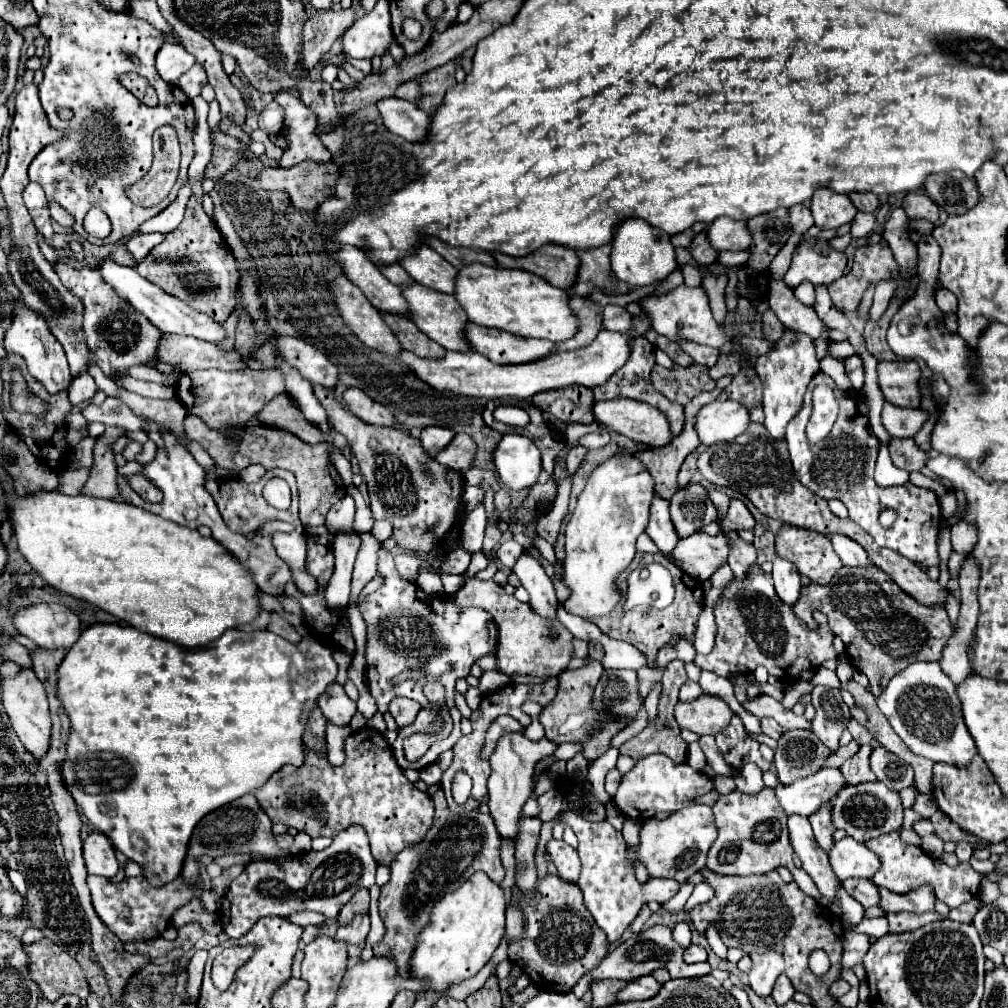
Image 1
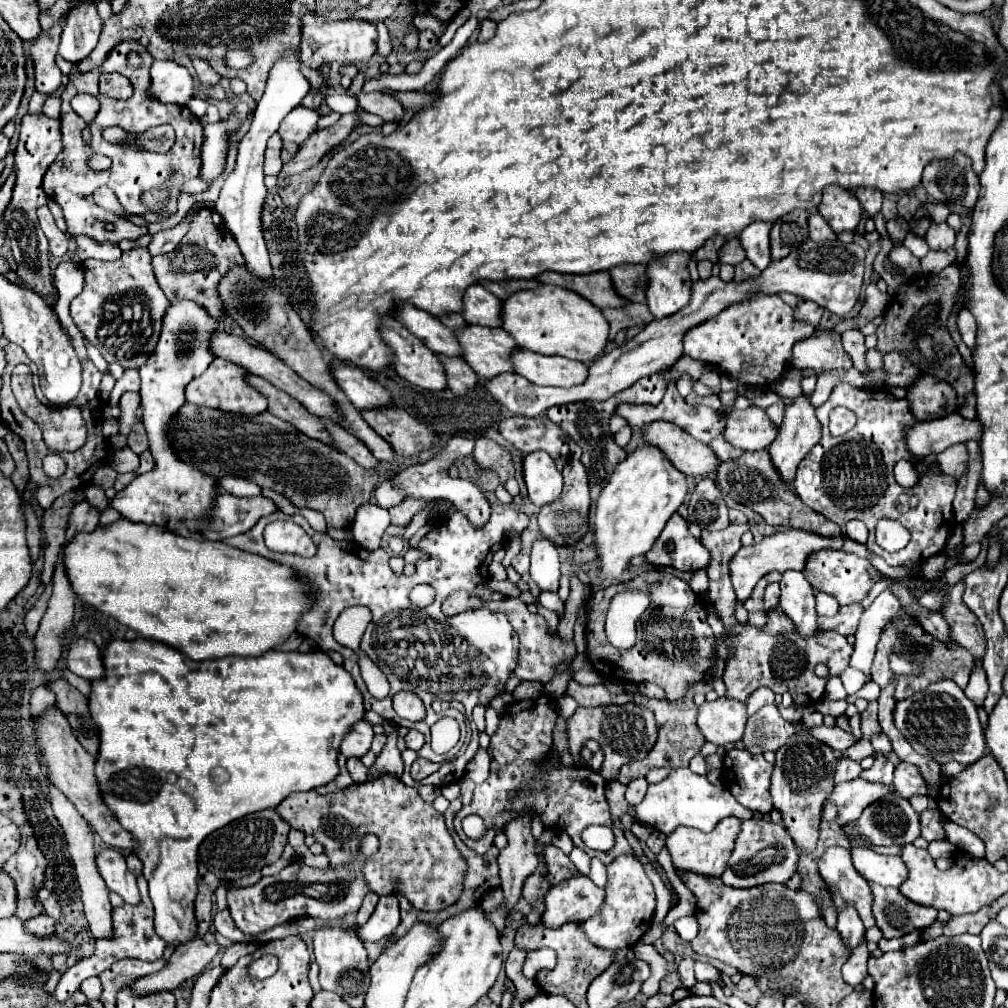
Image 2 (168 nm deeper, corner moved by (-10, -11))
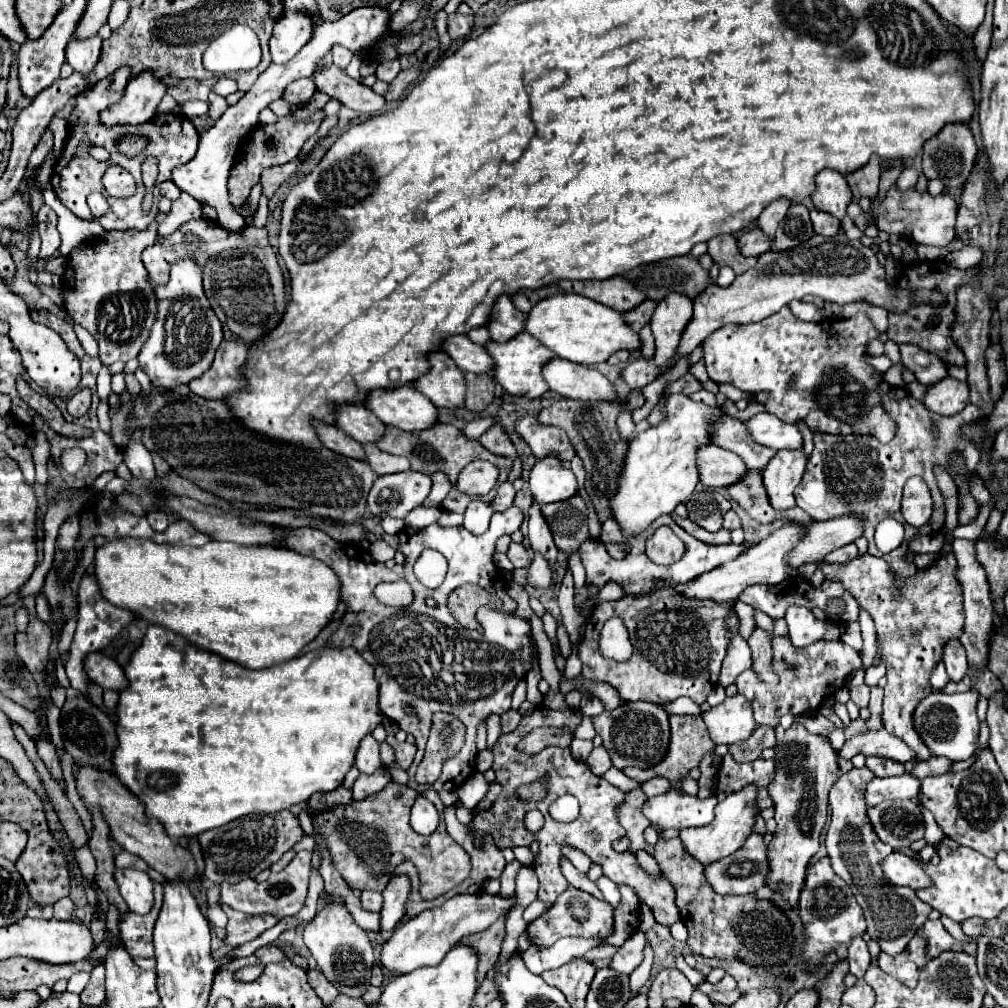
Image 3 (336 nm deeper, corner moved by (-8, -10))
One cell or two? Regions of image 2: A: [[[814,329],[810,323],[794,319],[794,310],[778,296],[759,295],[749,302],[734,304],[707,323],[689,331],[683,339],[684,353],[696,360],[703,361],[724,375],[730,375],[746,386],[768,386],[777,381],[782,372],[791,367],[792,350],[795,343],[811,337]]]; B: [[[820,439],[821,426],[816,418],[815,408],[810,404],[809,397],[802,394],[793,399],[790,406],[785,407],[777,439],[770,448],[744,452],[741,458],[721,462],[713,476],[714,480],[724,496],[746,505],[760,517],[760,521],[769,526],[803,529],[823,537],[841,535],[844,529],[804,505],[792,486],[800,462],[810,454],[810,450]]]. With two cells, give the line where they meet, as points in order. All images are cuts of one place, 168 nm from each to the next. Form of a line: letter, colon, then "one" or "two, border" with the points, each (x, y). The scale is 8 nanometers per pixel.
A: one
B: two, border (767, 449), (774, 470), (785, 485), (791, 485)

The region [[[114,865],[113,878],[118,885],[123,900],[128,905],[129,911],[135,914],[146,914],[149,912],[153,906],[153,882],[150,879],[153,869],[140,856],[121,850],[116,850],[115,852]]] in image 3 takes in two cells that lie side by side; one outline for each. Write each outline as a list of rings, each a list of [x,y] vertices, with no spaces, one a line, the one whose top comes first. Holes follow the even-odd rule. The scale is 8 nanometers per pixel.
[[[116,850],[114,858],[115,867],[133,868],[135,870],[140,870],[142,872],[148,873],[150,875],[153,869],[147,862],[144,862],[140,856],[131,854],[128,851]]]
[[[115,867],[113,878],[129,911],[146,914],[152,909],[153,882],[148,873],[133,868]]]

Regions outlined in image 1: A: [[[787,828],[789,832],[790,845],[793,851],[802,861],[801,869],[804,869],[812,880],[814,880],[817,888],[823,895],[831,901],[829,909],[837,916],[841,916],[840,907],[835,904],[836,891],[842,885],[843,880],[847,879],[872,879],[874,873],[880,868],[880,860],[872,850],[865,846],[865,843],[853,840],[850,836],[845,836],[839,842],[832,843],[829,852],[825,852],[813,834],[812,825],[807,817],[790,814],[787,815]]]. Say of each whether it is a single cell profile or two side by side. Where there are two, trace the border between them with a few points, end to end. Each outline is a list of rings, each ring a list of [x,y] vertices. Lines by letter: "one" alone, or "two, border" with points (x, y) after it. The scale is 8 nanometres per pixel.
A: two, border (827, 852), (828, 866), (841, 883)

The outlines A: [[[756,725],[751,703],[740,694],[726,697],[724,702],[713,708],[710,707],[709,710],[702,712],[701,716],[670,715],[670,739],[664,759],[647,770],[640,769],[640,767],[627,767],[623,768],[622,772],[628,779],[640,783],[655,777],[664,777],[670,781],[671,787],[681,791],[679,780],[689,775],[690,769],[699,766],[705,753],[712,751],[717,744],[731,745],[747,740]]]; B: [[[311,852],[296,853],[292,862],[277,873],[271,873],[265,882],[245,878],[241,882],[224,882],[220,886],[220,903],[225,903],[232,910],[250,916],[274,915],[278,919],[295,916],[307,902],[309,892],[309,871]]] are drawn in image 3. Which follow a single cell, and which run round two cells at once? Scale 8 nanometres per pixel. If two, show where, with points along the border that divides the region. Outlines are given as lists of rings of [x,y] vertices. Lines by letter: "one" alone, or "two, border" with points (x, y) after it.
A: two, border (701, 716), (709, 738), (714, 745)
B: one

